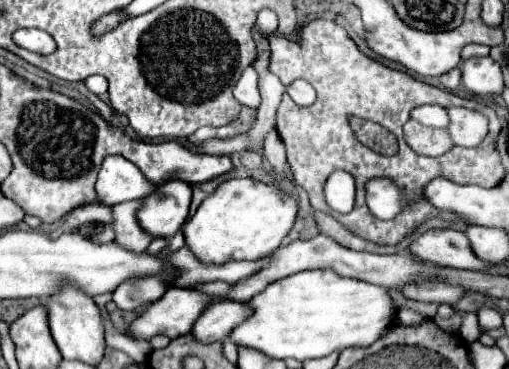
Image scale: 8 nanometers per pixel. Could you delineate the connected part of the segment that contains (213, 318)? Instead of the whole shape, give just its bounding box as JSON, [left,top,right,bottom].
[193,299,253,343]

